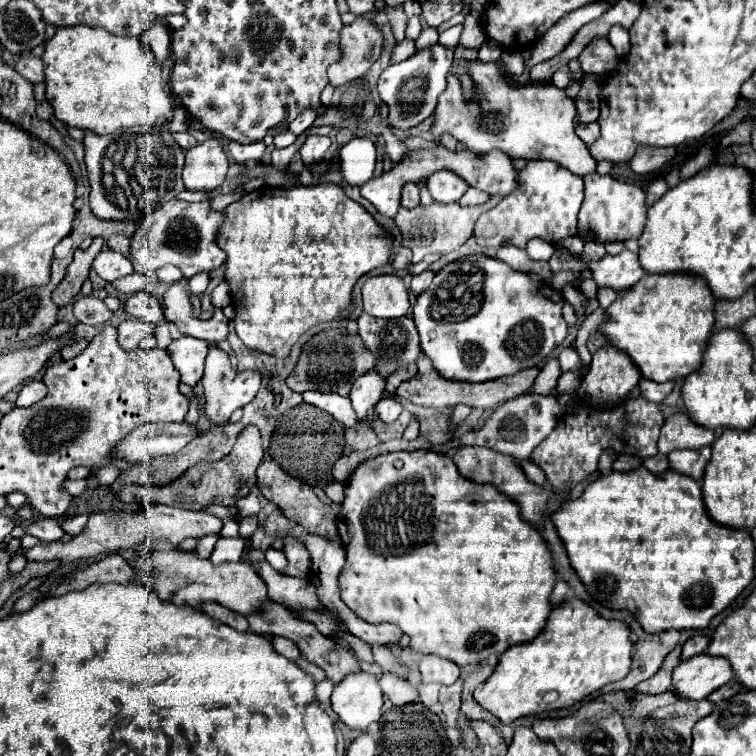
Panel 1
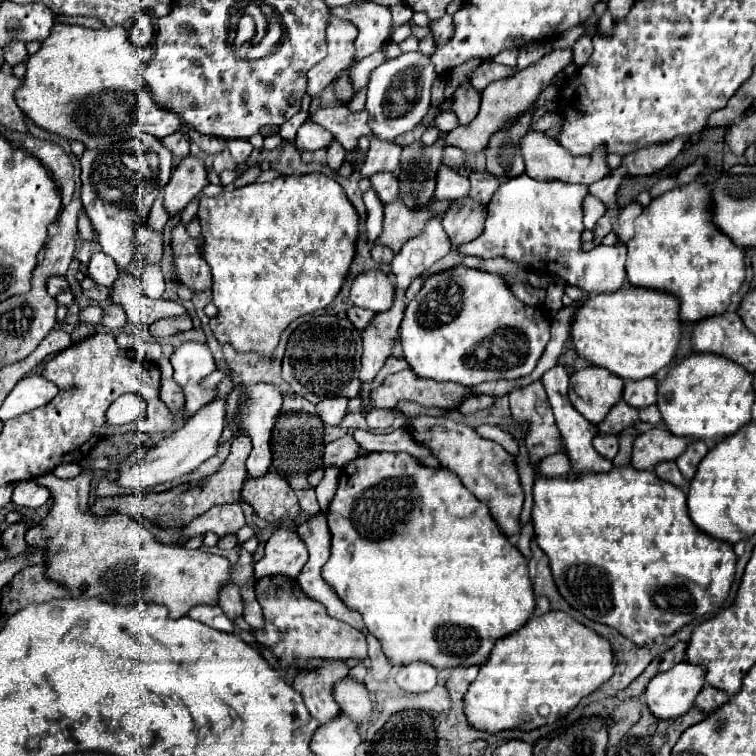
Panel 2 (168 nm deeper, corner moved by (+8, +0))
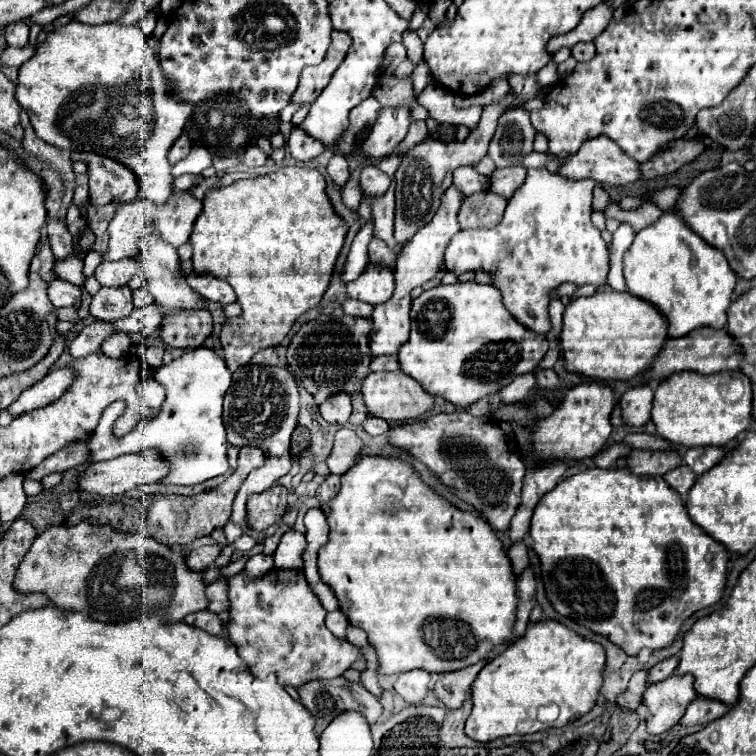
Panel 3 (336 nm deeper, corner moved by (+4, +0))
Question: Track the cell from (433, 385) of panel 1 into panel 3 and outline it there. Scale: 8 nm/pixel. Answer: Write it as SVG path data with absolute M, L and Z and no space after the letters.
M370 372L368 378L362 384L362 398L366 404L366 410L372 416L384 418L386 422L408 422L414 420L434 406L434 396L428 396L428 392L420 390L420 384L406 376L404 372Z

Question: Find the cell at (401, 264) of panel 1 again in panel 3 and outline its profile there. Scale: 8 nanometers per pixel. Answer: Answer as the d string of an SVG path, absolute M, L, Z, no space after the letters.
M372 238L370 246L368 246L368 258L374 264L388 264L388 268L396 262L396 252L392 248L388 248L382 240Z

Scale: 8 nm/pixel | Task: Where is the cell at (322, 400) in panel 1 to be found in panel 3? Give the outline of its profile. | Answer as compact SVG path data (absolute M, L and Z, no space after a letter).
M342 392L340 396L328 398L328 400L320 406L322 418L324 418L326 422L330 422L330 424L346 424L350 412L352 412L350 396L344 394L344 392Z

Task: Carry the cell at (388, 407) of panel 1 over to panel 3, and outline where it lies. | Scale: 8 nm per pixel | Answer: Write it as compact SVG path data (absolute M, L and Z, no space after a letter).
M368 416L368 418L364 420L364 430L366 430L370 436L380 436L380 434L386 434L386 432L390 430L390 424L388 424L386 420Z

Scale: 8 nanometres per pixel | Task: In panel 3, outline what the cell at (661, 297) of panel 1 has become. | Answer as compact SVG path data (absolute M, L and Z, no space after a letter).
M600 288L592 296L574 298L564 308L564 326L560 332L564 368L590 380L632 380L660 352L666 342L666 324L664 316L652 304L630 292Z

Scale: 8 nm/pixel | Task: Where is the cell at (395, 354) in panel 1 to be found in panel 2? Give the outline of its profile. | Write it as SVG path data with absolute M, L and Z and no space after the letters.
M352 306L352 308L348 310L348 320L350 320L352 324L356 324L358 330L366 330L368 324L372 322L372 318L374 318L374 312L368 312L368 310L364 310L364 308Z

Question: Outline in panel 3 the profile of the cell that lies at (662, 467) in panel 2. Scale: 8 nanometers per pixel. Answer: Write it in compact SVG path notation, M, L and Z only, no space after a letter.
M680 464L680 466L674 468L672 472L664 474L664 480L666 480L668 486L674 488L682 498L686 498L686 494L690 492L690 488L692 488L694 482L696 482L696 474L694 474L686 464Z

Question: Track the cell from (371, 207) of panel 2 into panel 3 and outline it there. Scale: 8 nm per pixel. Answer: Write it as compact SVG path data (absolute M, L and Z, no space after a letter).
M372 222L364 224L364 228L360 228L360 232L356 234L356 238L350 246L342 276L340 276L342 282L348 284L364 272L364 268L368 264L368 244L370 244L370 240L372 240Z

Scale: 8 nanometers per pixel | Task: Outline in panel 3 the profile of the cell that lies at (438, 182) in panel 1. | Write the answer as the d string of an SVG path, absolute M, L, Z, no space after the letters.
M460 166L454 172L454 186L460 188L466 196L472 196L476 192L488 192L490 190L490 178L476 172L472 166Z

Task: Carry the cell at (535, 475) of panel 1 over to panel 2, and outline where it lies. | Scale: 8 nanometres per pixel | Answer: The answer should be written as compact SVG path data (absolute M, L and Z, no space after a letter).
M624 466L624 468L612 468L610 472L602 472L602 474L586 474L586 476L580 476L576 480L536 476L536 480L534 480L532 522L534 522L536 542L546 552L546 556L550 558L552 576L554 576L554 582L560 590L560 594L578 612L582 612L586 618L616 628L622 636L630 638L638 646L658 638L658 636L670 636L676 630L680 630L682 626L690 624L692 620L704 616L706 612L720 610L720 606L728 598L728 592L730 592L730 586L732 586L732 580L734 580L734 572L736 572L736 554L732 550L732 544L720 542L718 538L712 538L706 532L702 532L688 516L684 490L674 486L674 484L668 484L668 482L660 480L652 470L636 470L634 466Z

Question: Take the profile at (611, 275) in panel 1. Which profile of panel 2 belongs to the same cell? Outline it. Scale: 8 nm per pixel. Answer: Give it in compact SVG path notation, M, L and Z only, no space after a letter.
M520 174L516 178L508 178L498 186L494 192L490 204L488 204L488 216L486 216L486 228L484 232L474 238L472 242L466 242L460 246L460 252L470 256L482 256L482 258L496 258L496 256L508 256L510 260L516 260L524 266L530 266L532 270L550 270L566 280L570 286L578 286L586 292L616 292L622 288L626 280L626 246L616 244L613 246L599 245L588 252L580 252L580 241L583 225L583 200L588 194L588 186L582 184L568 184L562 180L534 180L526 174Z

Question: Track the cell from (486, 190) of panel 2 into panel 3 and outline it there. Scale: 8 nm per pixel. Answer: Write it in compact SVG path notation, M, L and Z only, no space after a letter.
M524 166L494 170L490 176L490 192L496 192L504 198L510 198L524 184L524 178L526 178Z

